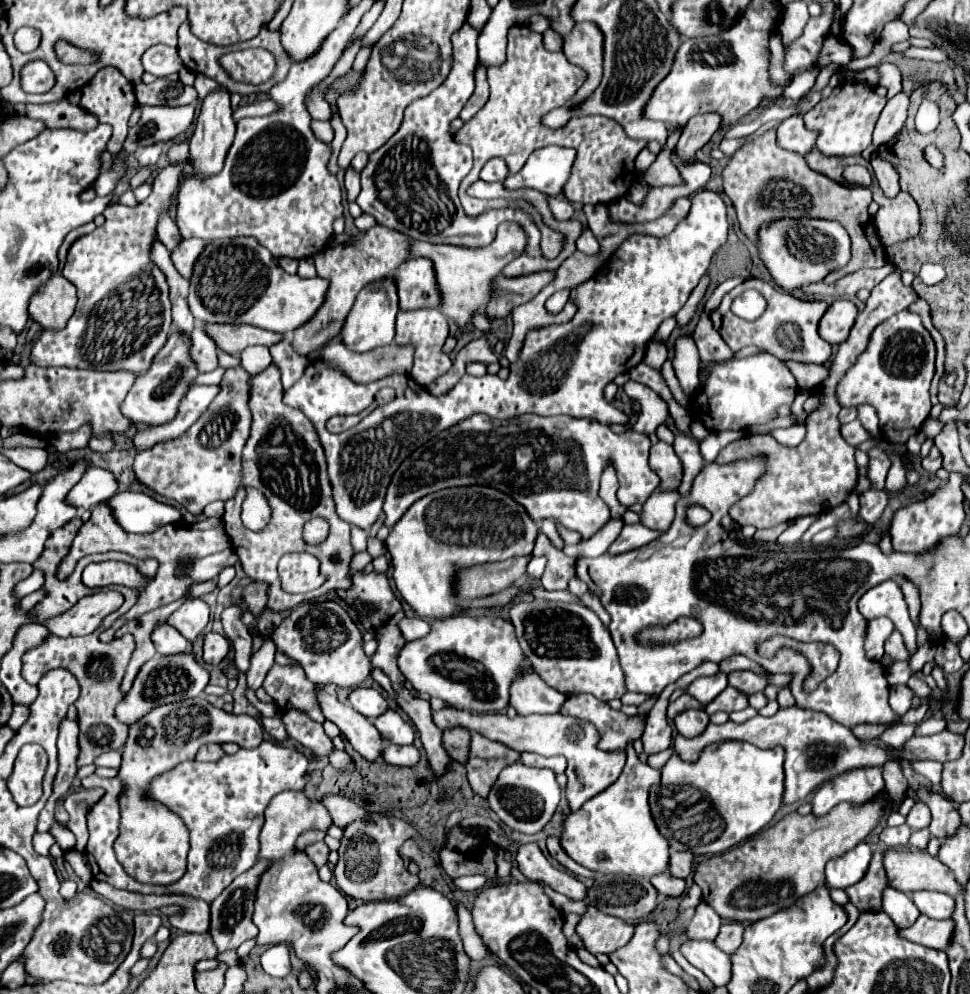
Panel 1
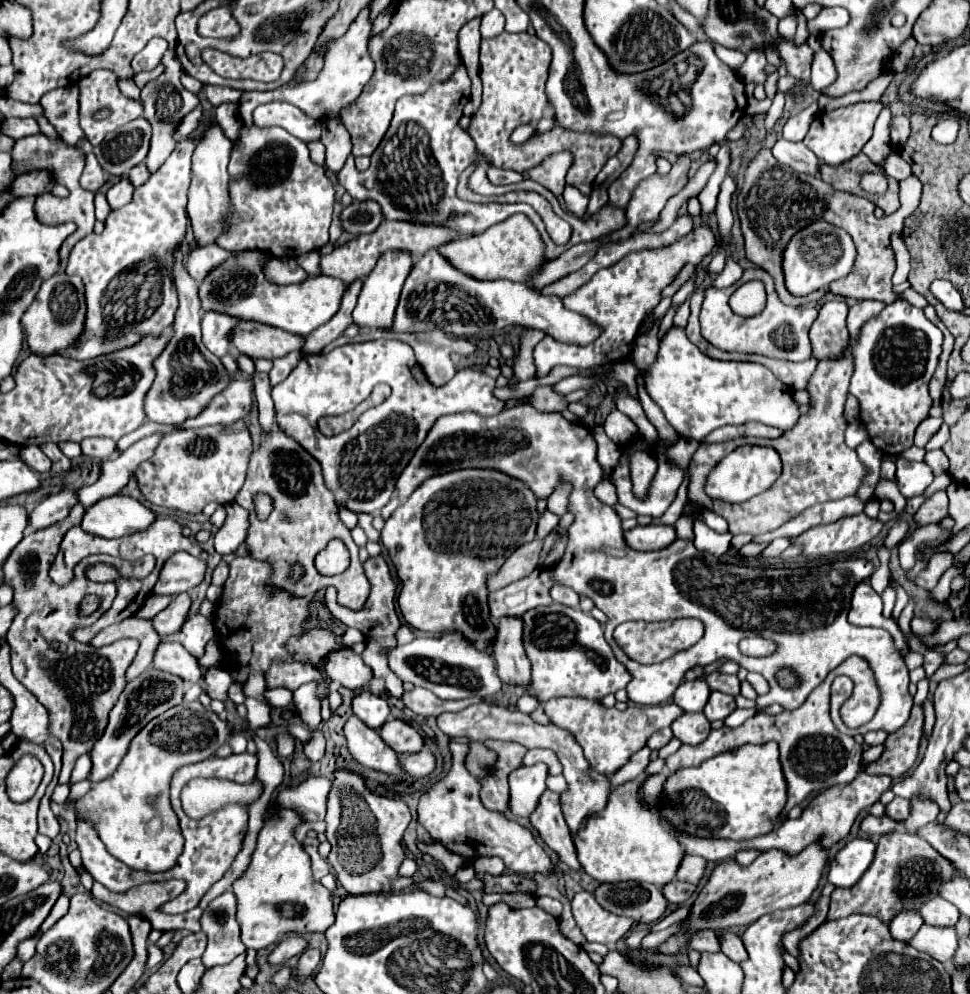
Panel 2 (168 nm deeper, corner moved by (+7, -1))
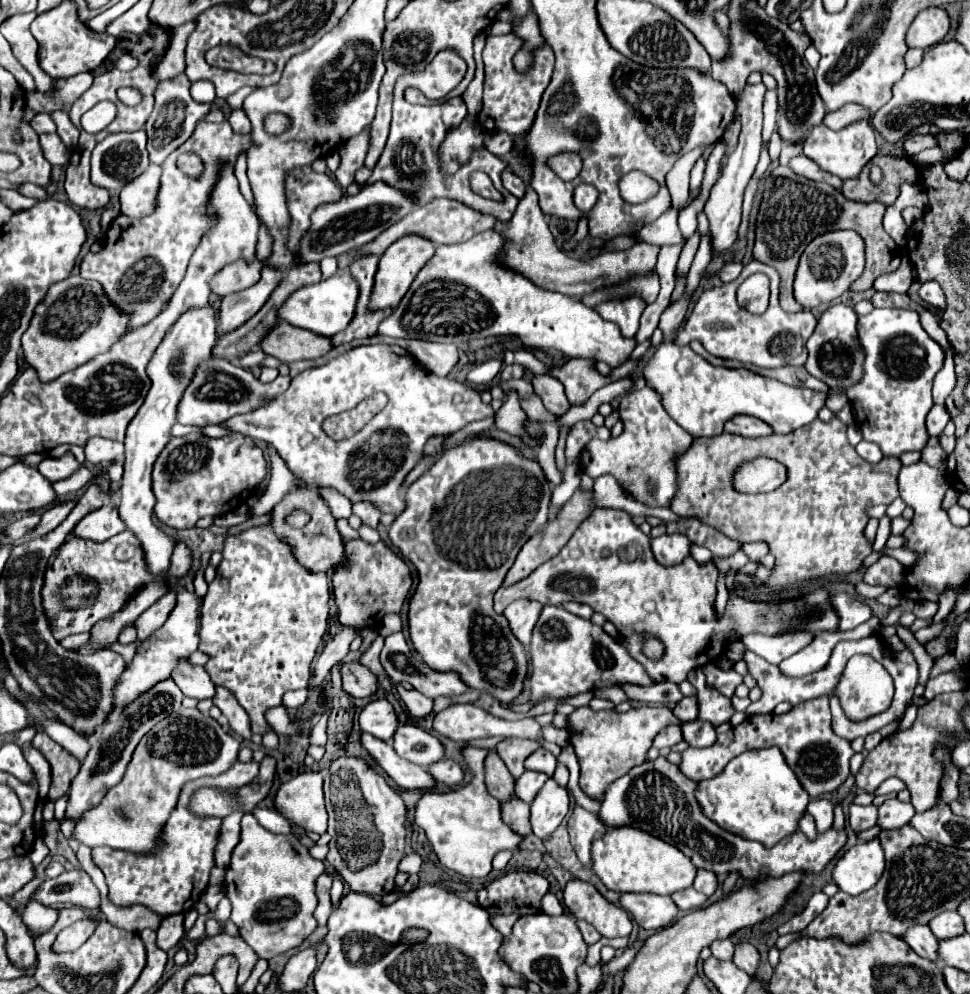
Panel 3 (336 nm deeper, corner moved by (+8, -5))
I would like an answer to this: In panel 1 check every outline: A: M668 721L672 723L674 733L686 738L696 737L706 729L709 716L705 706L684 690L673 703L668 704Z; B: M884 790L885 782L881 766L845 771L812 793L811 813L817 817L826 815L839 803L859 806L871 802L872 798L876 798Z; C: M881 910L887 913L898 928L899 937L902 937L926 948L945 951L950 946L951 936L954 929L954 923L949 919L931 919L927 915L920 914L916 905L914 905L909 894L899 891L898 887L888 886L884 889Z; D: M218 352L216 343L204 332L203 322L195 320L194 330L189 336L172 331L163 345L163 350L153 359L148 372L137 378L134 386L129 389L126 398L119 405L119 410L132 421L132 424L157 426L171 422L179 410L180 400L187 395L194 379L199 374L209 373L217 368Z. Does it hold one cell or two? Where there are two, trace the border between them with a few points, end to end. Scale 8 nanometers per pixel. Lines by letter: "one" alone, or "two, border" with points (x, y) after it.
A: two, border (704, 710), (688, 708), (678, 713), (671, 721)
B: one
C: two, border (921, 914), (914, 922), (898, 929)
D: two, border (189, 336), (190, 359), (199, 373)

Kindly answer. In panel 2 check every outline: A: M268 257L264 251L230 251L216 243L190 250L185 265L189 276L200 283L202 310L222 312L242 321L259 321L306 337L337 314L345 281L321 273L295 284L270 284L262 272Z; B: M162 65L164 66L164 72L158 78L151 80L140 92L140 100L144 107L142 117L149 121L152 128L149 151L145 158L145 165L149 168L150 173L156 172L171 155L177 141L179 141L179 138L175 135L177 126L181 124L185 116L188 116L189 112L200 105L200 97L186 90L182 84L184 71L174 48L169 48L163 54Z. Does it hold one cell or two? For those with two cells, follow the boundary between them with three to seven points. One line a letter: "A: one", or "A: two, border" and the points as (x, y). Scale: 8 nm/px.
A: two, border (242, 253), (230, 256), (215, 267), (200, 283)
B: one

